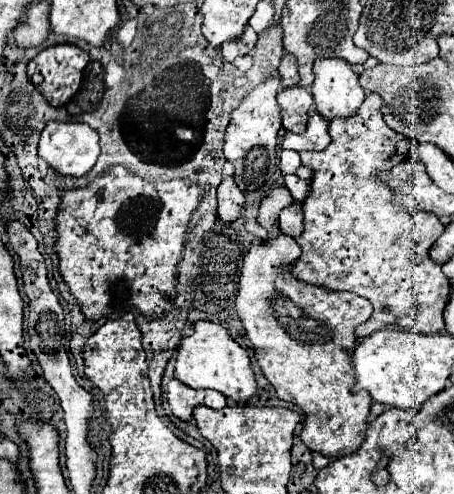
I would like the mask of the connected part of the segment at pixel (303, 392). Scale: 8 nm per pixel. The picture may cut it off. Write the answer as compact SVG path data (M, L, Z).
M279 233L275 239L267 239L267 249L253 249L255 245L257 243L249 243L247 251L233 259L233 279L237 279L235 295L225 297L225 301L207 301L203 309L237 309L247 339L255 349L255 359L265 379L275 387L277 397L295 403L305 411L301 431L303 443L311 451L319 451L323 455L349 455L363 441L363 431L367 427L365 417L369 415L369 407L373 403L367 393L351 393L355 381L349 367L349 353L357 343L357 325L369 319L373 307L367 299L353 293L329 291L327 287L307 285L305 281L297 279L287 265L287 261L297 261L301 249L293 237Z

